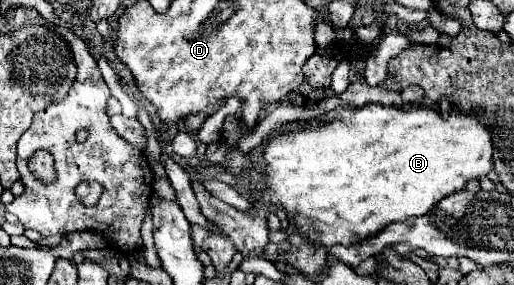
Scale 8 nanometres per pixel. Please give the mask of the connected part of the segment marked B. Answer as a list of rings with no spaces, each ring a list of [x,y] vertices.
[[[368,103],[344,111],[332,123],[318,129],[272,137],[264,151],[268,179],[262,201],[284,205],[288,219],[294,219],[300,233],[314,243],[352,245],[376,235],[386,223],[426,215],[440,199],[464,191],[472,179],[480,181],[494,171],[492,155],[494,147],[488,127],[482,125],[474,113],[464,113],[458,105],[452,105],[444,119],[434,105],[394,107]]]

